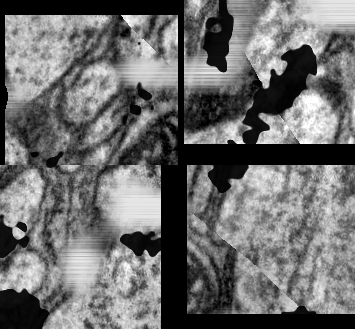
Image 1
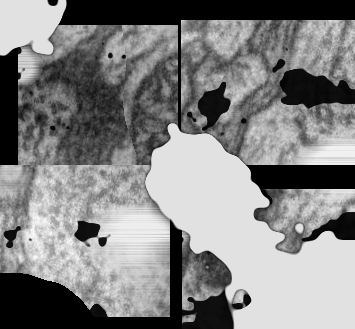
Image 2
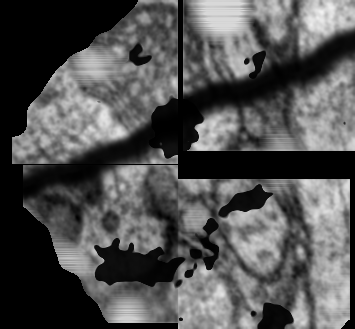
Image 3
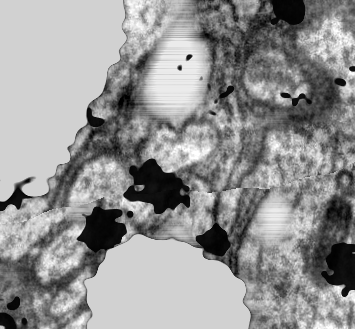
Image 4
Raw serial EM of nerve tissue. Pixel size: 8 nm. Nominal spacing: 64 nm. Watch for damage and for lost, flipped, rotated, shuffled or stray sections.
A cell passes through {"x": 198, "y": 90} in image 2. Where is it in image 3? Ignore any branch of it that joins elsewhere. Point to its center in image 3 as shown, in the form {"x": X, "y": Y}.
{"x": 216, "y": 126}

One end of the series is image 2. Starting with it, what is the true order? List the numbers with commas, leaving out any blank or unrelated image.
2, 1, 4, 3

